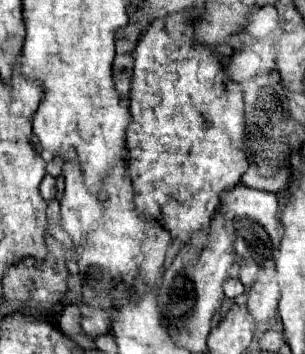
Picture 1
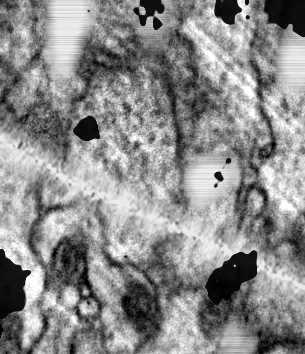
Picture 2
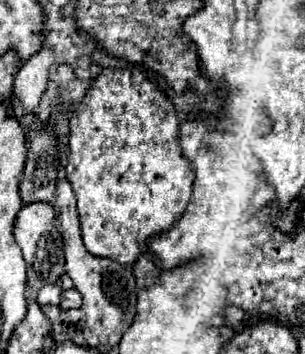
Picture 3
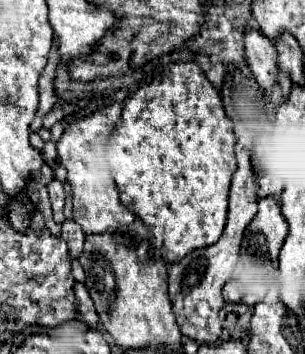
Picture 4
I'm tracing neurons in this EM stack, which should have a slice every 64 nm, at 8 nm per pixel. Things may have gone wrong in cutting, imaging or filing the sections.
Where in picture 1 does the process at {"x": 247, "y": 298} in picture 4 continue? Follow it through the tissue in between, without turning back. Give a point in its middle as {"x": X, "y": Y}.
{"x": 247, "y": 270}

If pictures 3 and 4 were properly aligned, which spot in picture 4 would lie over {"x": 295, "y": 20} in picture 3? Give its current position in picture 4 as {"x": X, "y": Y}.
{"x": 7, "y": 30}

